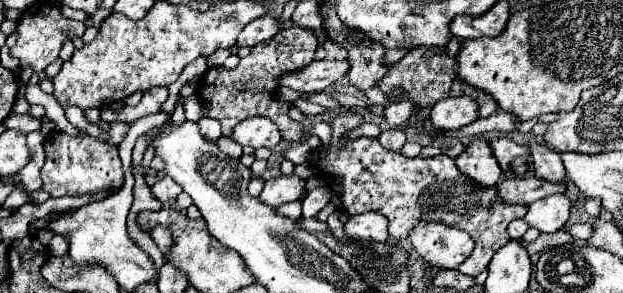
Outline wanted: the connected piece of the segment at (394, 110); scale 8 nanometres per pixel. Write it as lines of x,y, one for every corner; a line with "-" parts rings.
404,101
404,103
388,103
384,107
384,121
392,127
392,129
398,129
398,127
404,127
408,117
412,113
412,103
410,101

